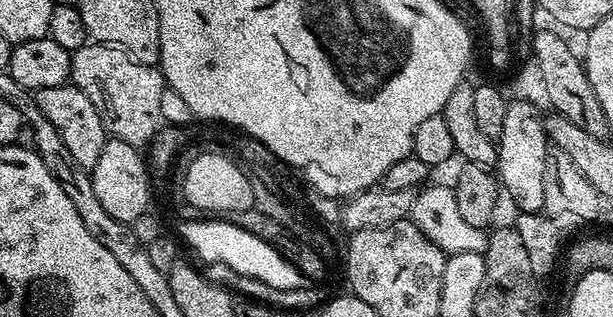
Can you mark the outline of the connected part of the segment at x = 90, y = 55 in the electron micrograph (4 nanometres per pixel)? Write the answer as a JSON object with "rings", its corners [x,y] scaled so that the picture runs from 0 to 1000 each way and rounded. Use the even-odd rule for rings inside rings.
{"rings":[[[150,132],[117,167],[114,252],[140,297],[140,309],[147,309],[147,322],[153,322],[153,347],[160,347],[160,372],[166,372],[166,397],[181,438],[227,470],[248,451],[254,413],[264,401],[264,284],[271,274],[268,230],[259,211],[228,202],[181,139]]]}

